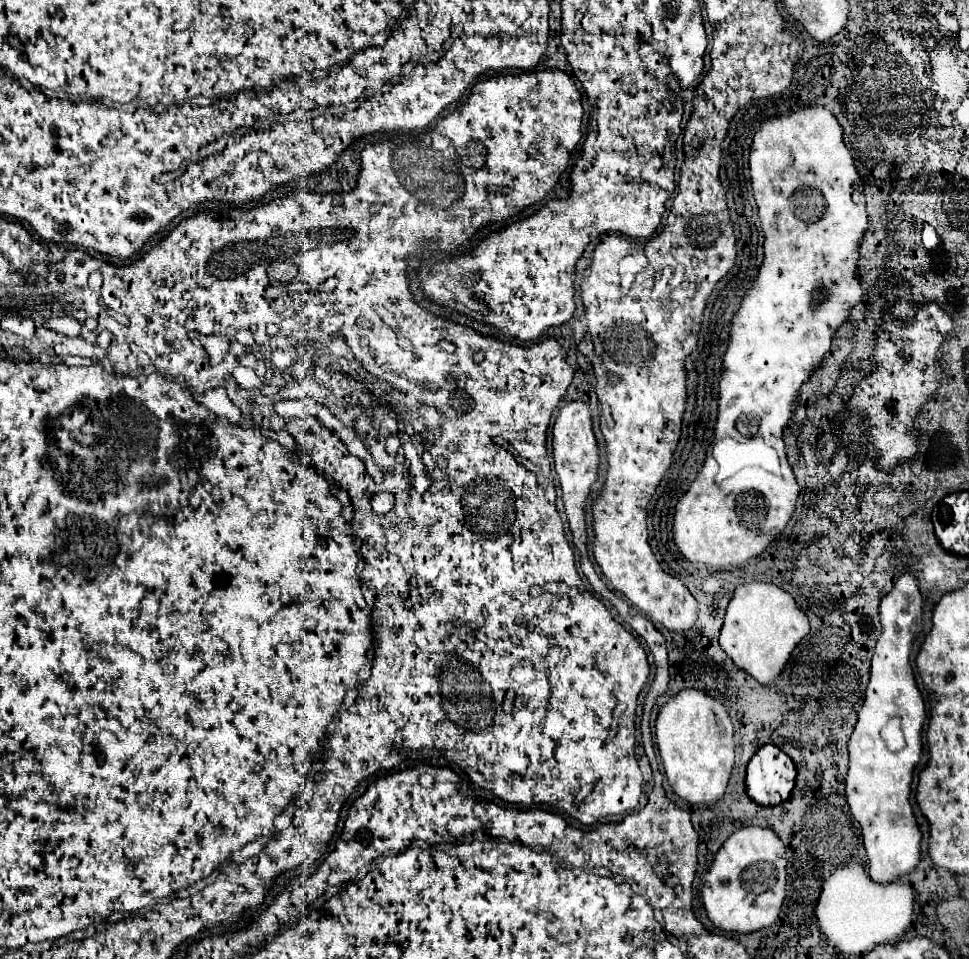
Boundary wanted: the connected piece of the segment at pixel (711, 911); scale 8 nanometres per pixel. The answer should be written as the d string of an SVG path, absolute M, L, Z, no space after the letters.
M747 826L731 834L715 854L701 890L701 900L713 926L743 934L771 926L785 898L785 866L785 846L773 830Z

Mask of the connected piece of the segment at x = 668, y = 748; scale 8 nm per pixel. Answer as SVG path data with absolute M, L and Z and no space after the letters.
M685 688L665 702L655 720L655 740L675 794L689 804L715 804L725 794L733 758L733 726L721 702L695 688Z

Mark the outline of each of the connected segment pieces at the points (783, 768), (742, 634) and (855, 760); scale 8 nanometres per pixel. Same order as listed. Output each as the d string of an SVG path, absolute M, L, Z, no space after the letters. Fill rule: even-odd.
M761 746L747 764L747 796L761 806L777 806L791 796L795 786L795 764L777 746Z
M749 582L735 588L723 620L719 644L741 670L751 674L761 684L771 684L807 632L809 620L787 592L775 584Z
M911 574L899 576L893 590L879 602L881 634L873 648L871 680L865 692L865 702L857 714L857 724L847 742L849 748L849 772L845 776L845 798L853 818L861 826L863 846L869 858L869 876L875 882L887 884L897 876L909 874L919 864L921 832L913 816L909 802L913 768L921 758L921 730L925 722L925 702L917 690L913 668L909 664L911 654L911 624L921 616L921 594L917 580ZM901 718L901 730L905 732L907 746L901 752L891 752L881 740L881 728L891 720Z

